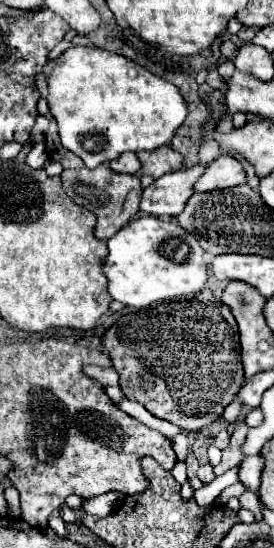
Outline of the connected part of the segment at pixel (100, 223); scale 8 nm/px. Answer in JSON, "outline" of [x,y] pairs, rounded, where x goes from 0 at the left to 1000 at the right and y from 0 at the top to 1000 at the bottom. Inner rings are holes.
{"outline":[[[182,221],[182,235],[168,243],[168,272],[175,272],[182,290],[219,294],[234,305],[234,312],[219,319],[234,352],[277,374],[299,374],[350,392],[343,429],[358,436],[380,436],[380,440],[401,436],[431,418],[445,418],[504,389],[518,341],[511,341],[511,327],[496,319],[438,319],[438,316],[409,312],[394,301],[365,301],[350,308],[307,305],[307,297],[292,297],[292,290],[277,290],[277,283],[263,283],[255,276],[234,276],[234,268],[219,268],[219,254],[204,246],[204,224],[197,221]]]}

